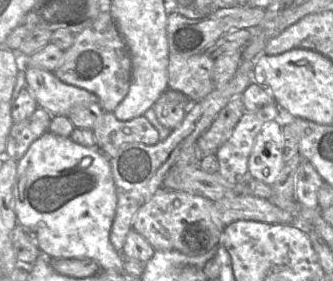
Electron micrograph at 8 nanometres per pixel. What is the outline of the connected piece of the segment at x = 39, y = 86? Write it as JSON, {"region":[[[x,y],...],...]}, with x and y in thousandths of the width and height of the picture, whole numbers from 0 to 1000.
{"region":[[[81,238],[78,299],[114,377],[156,413],[204,413],[231,374],[297,367],[285,335],[186,292],[162,256],[138,246]]]}

